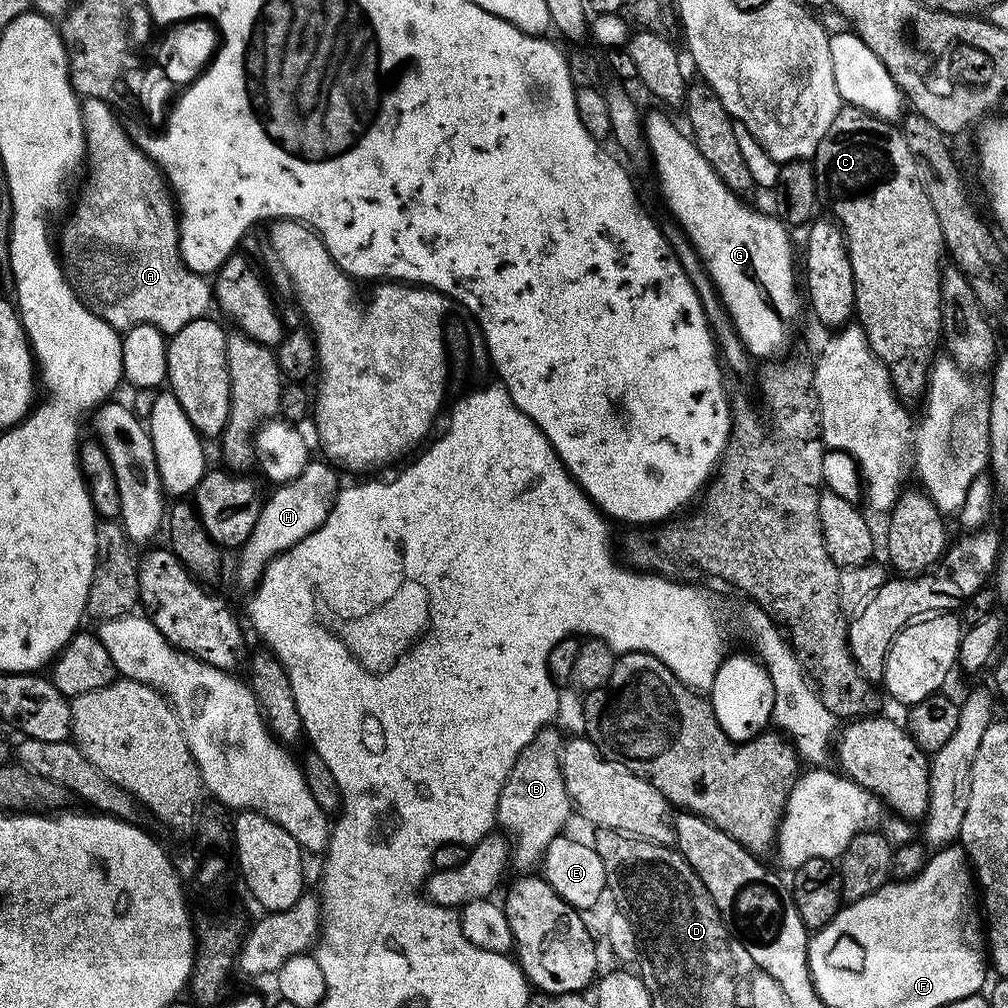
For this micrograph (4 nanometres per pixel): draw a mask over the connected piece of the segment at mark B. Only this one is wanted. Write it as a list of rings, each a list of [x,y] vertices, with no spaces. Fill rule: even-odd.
[[[545,726],[529,744],[518,754],[506,782],[502,786],[502,794],[498,798],[496,824],[504,827],[510,841],[510,864],[520,874],[541,863],[546,846],[555,836],[565,831],[564,823],[568,815],[573,815],[572,800],[562,778],[560,769],[560,749],[562,735],[556,726]]]

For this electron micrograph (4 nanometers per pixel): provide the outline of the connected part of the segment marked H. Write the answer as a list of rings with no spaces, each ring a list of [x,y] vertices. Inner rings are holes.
[[[312,458],[302,470],[298,478],[285,484],[273,487],[272,497],[269,495],[264,501],[262,510],[258,514],[258,522],[254,522],[254,530],[250,538],[238,549],[240,561],[236,564],[236,584],[240,588],[255,589],[260,583],[266,566],[275,556],[281,556],[296,544],[306,538],[306,534],[314,534],[322,522],[330,514],[336,501],[336,494],[340,491],[341,481],[336,481],[337,469],[320,458]]]

